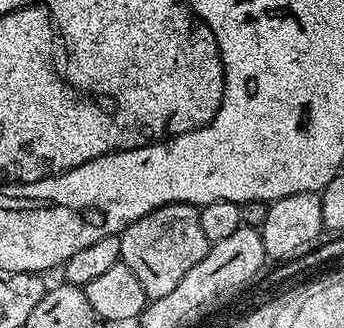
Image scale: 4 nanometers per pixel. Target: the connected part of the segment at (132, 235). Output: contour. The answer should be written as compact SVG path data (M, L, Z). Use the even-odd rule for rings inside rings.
M171 202L154 208L146 216L134 220L120 231L120 261L138 276L145 299L167 296L178 285L178 280L206 256L209 243L202 232L200 211L189 202Z

